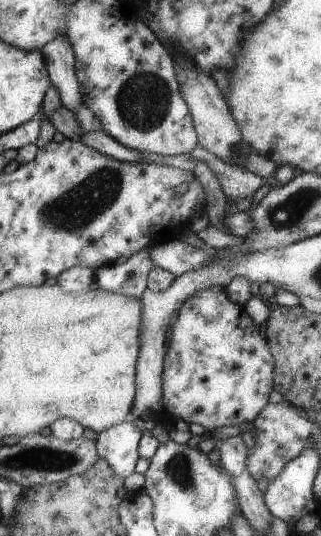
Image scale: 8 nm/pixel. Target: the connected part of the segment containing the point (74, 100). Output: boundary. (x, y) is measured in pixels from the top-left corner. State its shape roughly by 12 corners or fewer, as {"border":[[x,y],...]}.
{"border":[[60,35],[40,49],[63,106],[84,103],[73,48]]}

